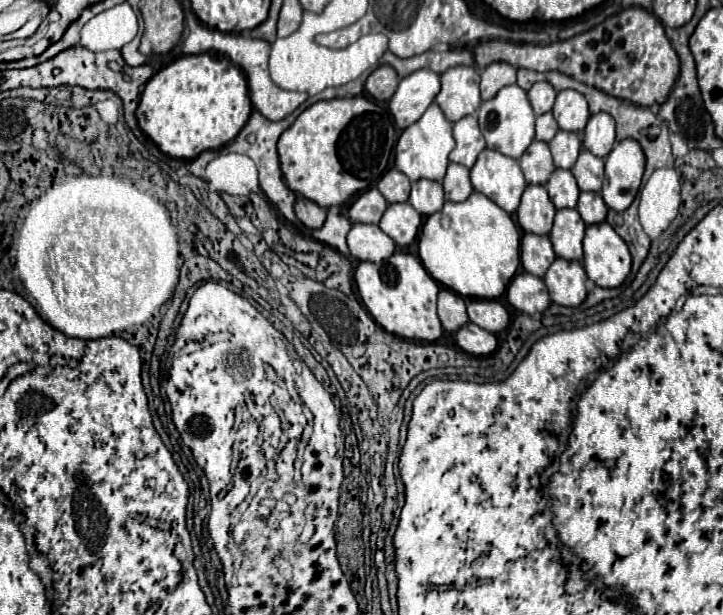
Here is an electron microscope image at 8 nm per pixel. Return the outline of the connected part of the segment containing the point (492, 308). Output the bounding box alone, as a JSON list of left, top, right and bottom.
[467,299,509,333]

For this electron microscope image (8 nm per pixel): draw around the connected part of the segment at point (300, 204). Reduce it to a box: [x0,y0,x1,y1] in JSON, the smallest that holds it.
[295,195,325,229]

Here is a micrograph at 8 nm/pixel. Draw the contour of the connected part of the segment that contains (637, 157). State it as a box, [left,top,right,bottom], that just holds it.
[601,139,645,211]

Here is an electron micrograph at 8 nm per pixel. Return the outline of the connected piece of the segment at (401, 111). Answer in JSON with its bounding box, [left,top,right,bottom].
[389,69,439,129]

